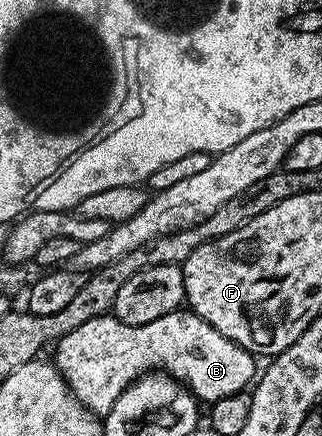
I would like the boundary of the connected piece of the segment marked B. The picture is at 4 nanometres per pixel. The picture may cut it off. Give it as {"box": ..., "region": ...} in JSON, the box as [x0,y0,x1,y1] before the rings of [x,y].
{"box":[53,310,257,418],"region":[[[176,310],[161,318],[153,318],[153,322],[145,322],[141,326],[121,322],[113,314],[89,318],[89,322],[62,336],[54,345],[53,351],[53,363],[65,378],[69,390],[90,412],[100,418],[106,417],[113,402],[117,402],[117,398],[129,385],[152,372],[167,373],[179,383],[187,385],[196,400],[208,405],[217,403],[221,398],[229,398],[229,394],[244,391],[257,376],[256,357],[225,338],[225,334],[213,330],[209,322],[190,310]]]}

